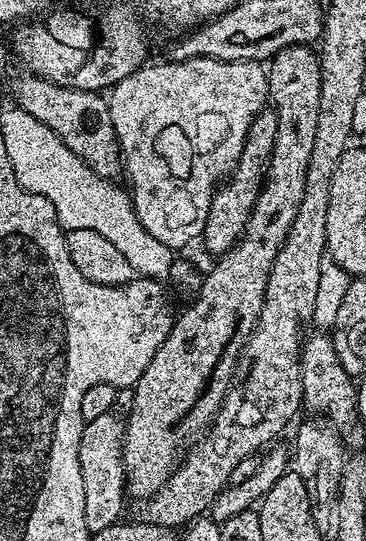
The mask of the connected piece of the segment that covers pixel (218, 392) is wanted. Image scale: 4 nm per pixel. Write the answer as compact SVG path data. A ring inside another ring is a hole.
M292 44L283 50L279 50L274 54L272 60L268 61L267 71L269 74L269 100L272 107L277 113L277 133L275 134L275 146L273 147L273 154L269 169L265 172L265 178L261 186L261 193L253 207L253 213L247 226L245 233L238 240L237 245L229 252L225 252L217 261L217 265L213 269L204 273L204 280L202 288L199 289L197 294L192 297L190 308L185 308L174 319L173 328L167 334L167 338L163 342L163 346L159 346L159 350L155 350L155 358L151 358L151 366L147 366L147 370L137 380L131 389L133 395L133 409L129 412L129 420L124 421L125 425L125 482L127 485L127 492L130 497L133 496L140 502L148 501L149 497L162 488L169 480L169 475L177 467L179 461L182 459L185 448L185 435L188 434L192 428L201 428L204 426L212 425L213 417L217 415L217 411L221 408L221 403L225 401L225 394L231 387L231 381L235 376L235 368L233 372L233 355L236 352L240 353L245 347L246 340L253 334L254 328L257 327L261 318L261 307L263 306L263 298L267 290L267 278L271 274L271 266L275 266L275 256L279 254L279 250L283 246L283 242L287 238L287 234L291 230L291 222L295 222L295 214L299 210L299 202L303 202L303 182L307 182L307 162L311 158L311 146L315 146L315 130L319 122L319 86L321 85L321 58L320 55L308 44Z

